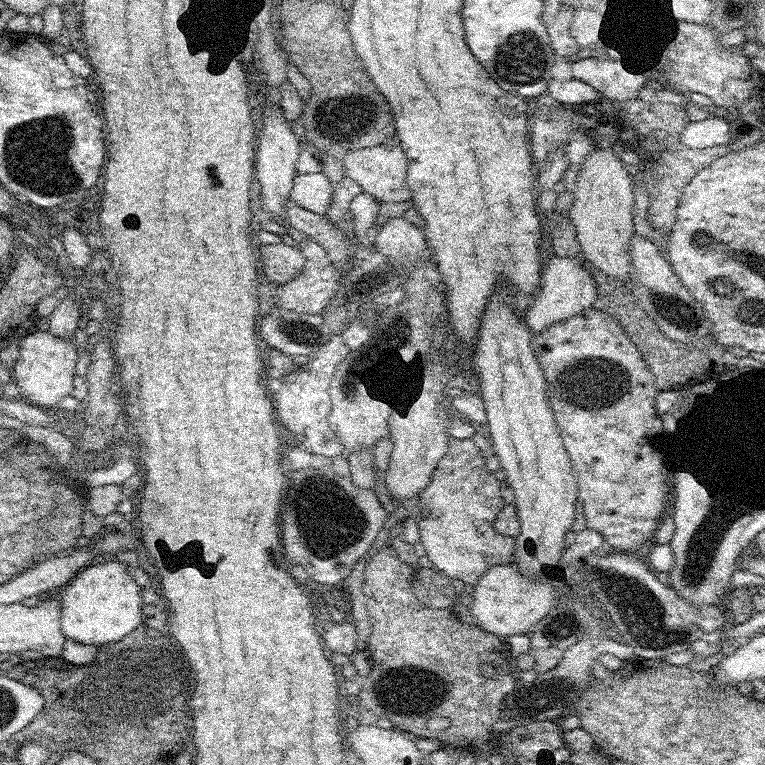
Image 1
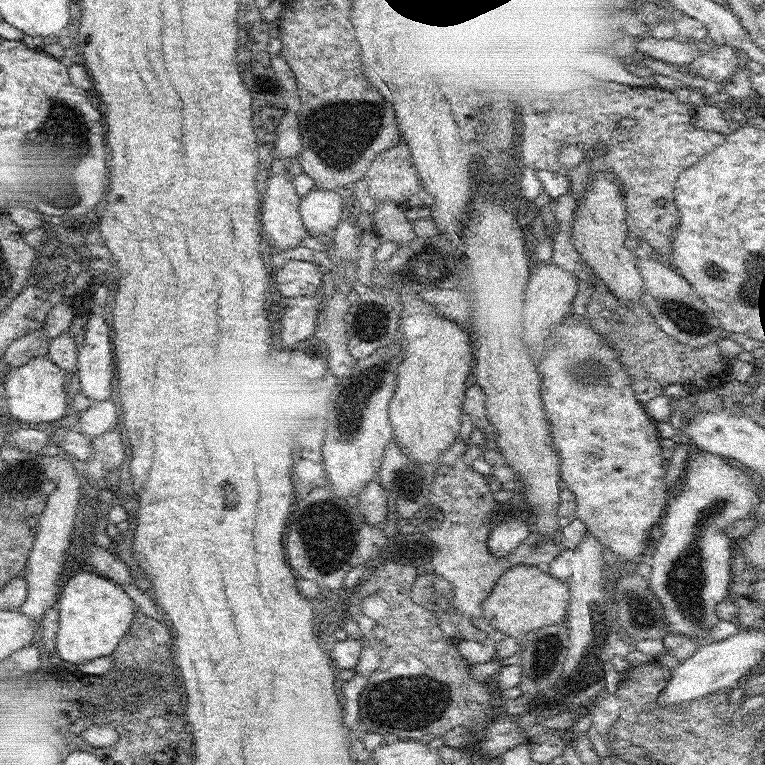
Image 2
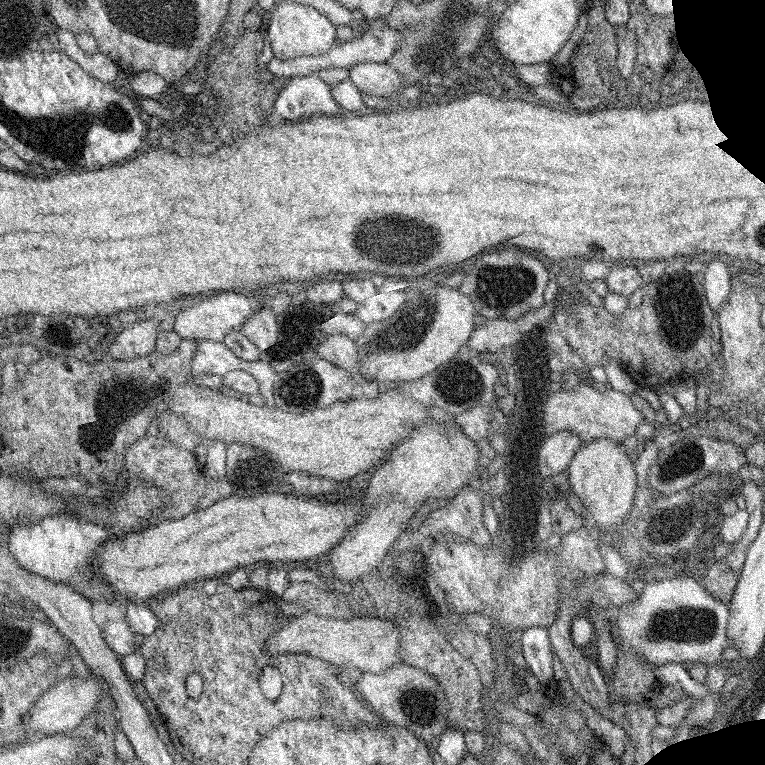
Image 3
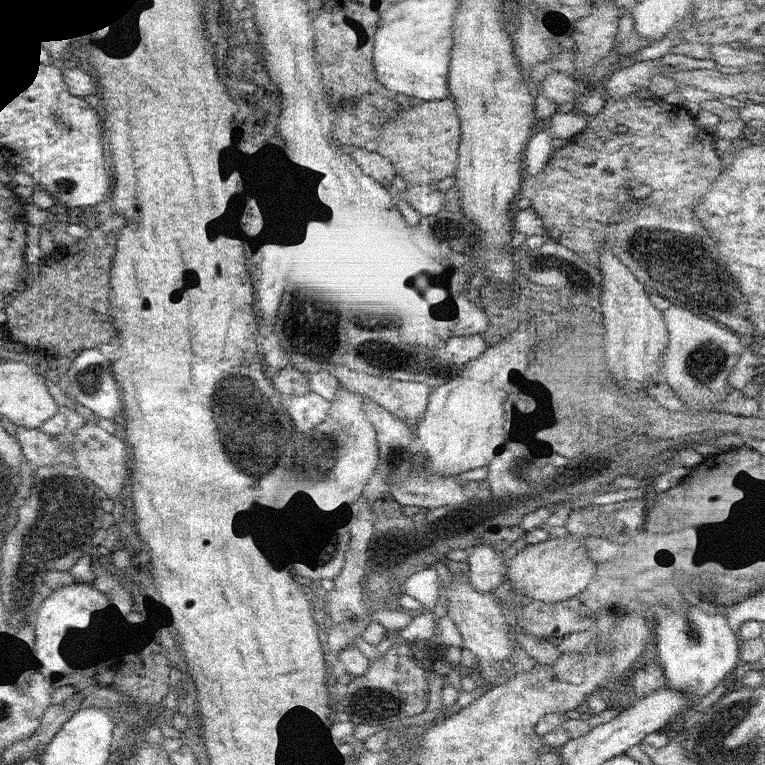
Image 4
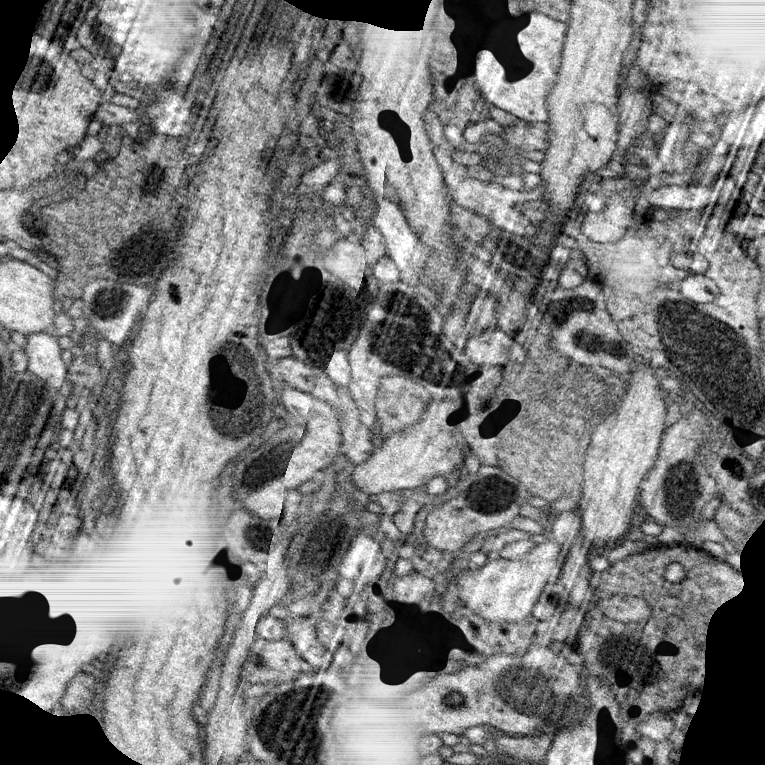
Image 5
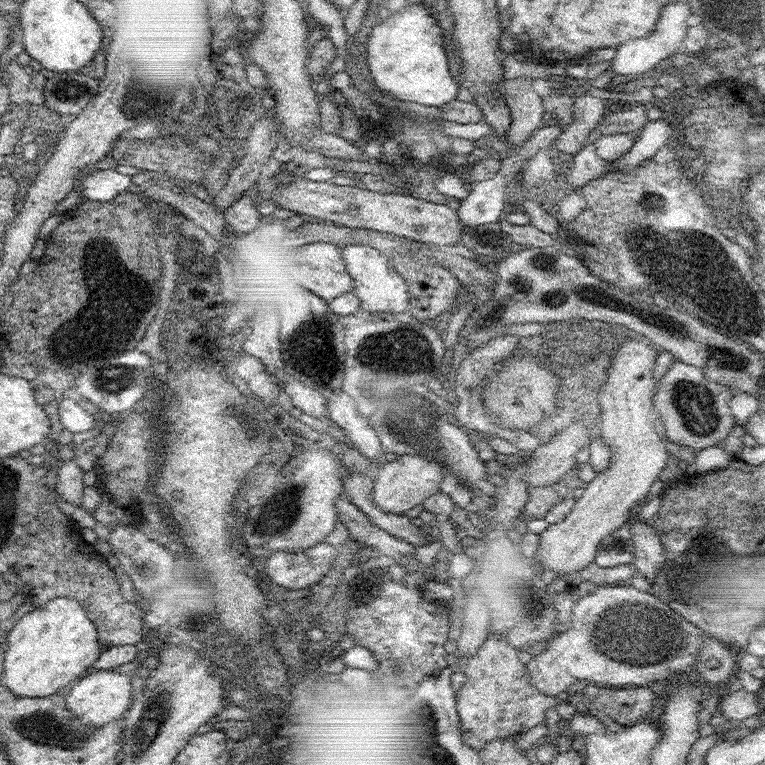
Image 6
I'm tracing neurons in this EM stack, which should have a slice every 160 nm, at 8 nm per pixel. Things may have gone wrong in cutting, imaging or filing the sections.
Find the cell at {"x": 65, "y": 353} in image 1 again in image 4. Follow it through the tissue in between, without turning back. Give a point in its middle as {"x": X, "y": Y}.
{"x": 17, "y": 392}

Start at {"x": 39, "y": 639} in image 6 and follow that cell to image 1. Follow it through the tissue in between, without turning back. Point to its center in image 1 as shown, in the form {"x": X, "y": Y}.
{"x": 102, "y": 605}

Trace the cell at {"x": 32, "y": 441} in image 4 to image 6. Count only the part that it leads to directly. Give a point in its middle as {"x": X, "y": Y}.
{"x": 69, "y": 483}

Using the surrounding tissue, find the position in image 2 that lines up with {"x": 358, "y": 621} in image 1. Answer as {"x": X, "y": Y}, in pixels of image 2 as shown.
{"x": 362, "y": 631}

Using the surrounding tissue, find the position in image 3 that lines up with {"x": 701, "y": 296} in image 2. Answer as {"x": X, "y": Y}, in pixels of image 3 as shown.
{"x": 382, "y": 718}

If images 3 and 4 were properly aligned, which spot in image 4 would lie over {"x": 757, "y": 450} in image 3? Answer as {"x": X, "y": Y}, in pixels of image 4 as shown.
{"x": 543, "y": 738}

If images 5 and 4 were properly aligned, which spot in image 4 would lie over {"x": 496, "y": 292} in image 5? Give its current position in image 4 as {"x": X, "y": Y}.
{"x": 462, "y": 275}

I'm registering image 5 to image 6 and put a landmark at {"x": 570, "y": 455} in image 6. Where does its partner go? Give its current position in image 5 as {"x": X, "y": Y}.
{"x": 540, "y": 498}

